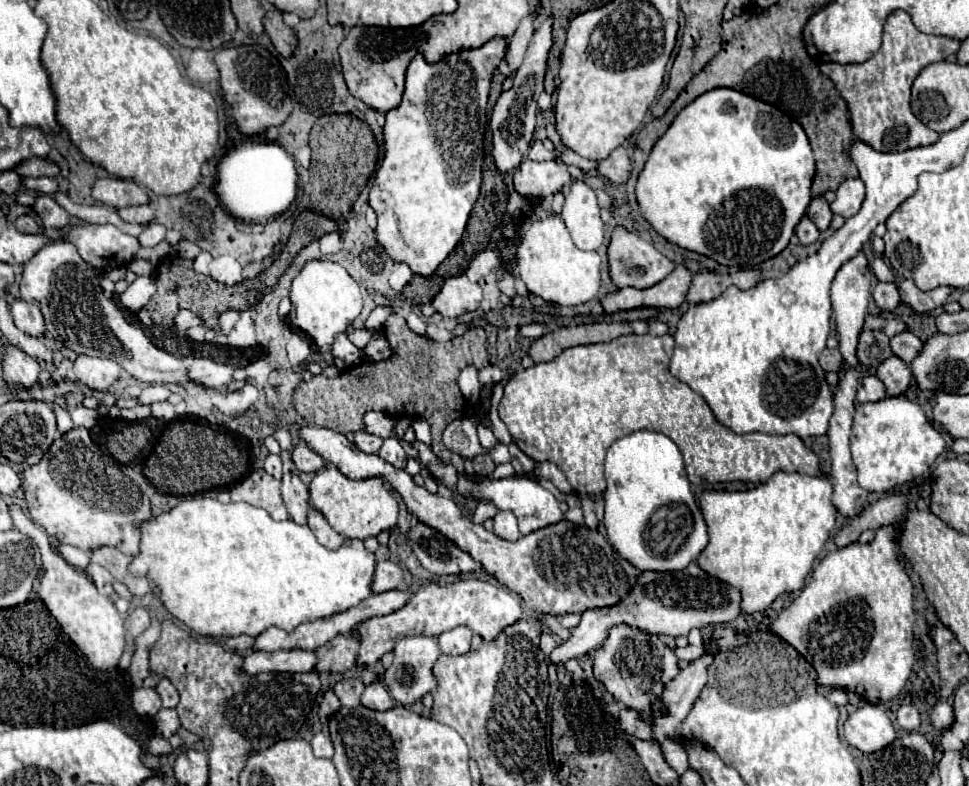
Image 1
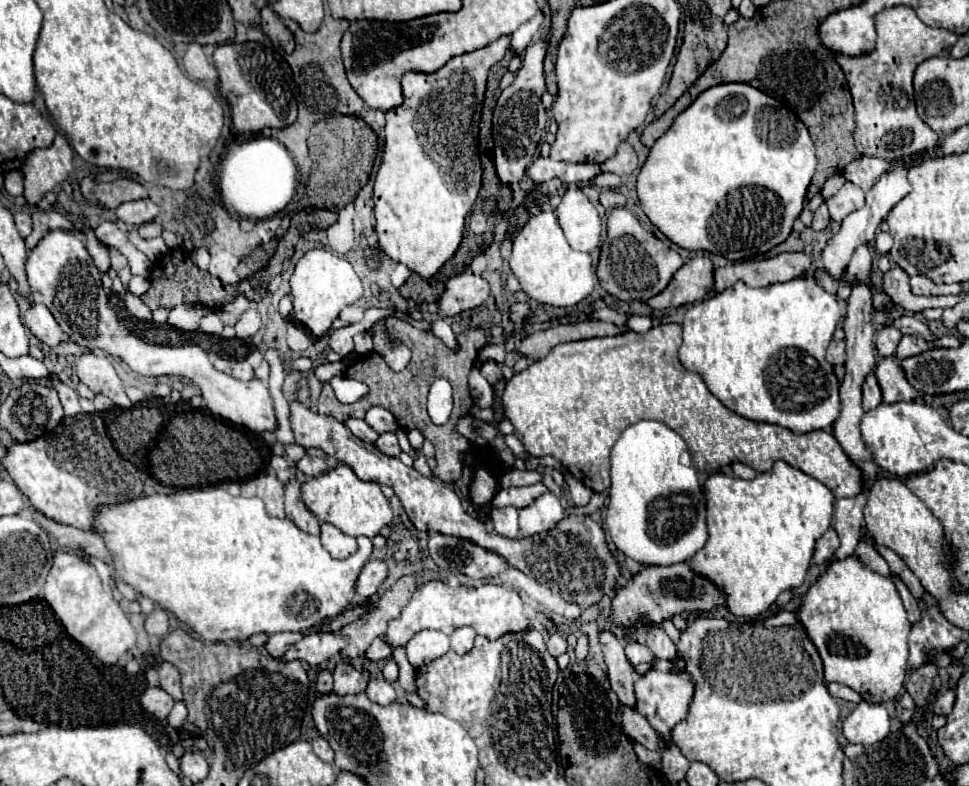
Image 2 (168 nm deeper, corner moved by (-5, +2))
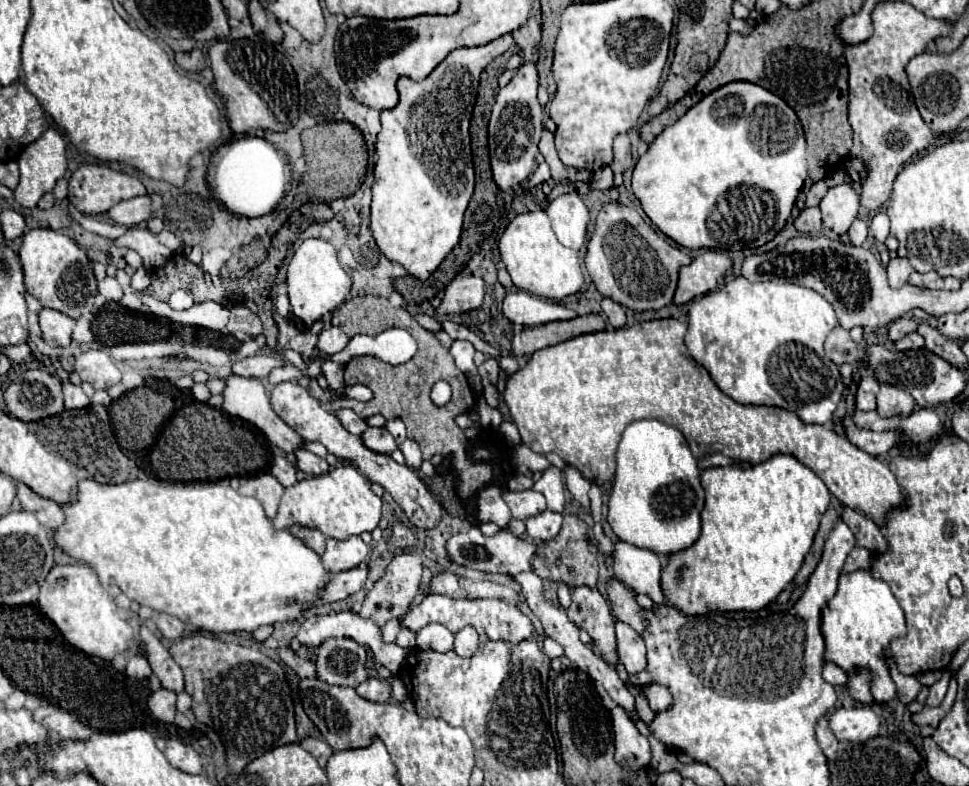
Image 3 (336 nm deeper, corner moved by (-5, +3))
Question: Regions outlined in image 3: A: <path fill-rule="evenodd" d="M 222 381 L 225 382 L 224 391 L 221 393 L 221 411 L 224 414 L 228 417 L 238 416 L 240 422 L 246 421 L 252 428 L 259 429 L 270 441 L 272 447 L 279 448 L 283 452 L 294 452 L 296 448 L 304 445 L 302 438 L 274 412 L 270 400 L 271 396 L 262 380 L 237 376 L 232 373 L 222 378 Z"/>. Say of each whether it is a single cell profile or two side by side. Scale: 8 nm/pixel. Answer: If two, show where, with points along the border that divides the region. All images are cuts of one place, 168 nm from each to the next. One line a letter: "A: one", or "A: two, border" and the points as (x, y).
A: one

